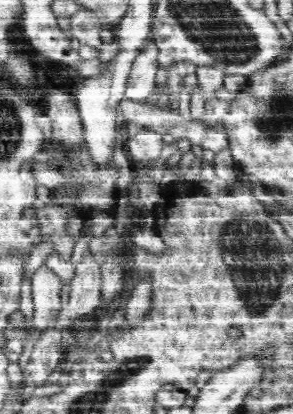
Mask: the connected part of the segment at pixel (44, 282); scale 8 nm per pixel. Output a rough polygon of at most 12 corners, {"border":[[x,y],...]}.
{"border":[[47,262],[31,278],[43,332],[61,309],[62,278]]}

